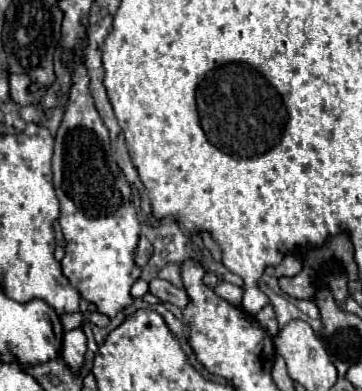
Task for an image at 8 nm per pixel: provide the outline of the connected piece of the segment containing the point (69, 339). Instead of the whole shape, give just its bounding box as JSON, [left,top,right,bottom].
[62,328,86,370]

